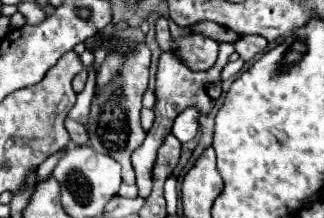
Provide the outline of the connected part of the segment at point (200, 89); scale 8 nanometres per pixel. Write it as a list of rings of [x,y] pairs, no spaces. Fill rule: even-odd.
[[[219,43],[219,53],[216,65],[212,69],[208,69],[206,73],[194,73],[190,71],[174,53],[162,53],[160,63],[158,63],[158,73],[156,73],[156,121],[152,125],[152,129],[148,131],[144,143],[132,153],[132,167],[136,171],[136,185],[138,185],[138,195],[140,197],[148,197],[150,189],[152,189],[152,165],[156,159],[156,153],[160,149],[160,145],[164,143],[166,135],[170,133],[170,127],[174,123],[174,119],[188,107],[196,107],[200,111],[200,115],[210,115],[212,107],[216,105],[216,101],[222,95],[222,69],[228,63],[229,56],[235,52],[234,43]]]

